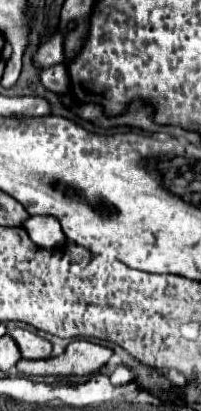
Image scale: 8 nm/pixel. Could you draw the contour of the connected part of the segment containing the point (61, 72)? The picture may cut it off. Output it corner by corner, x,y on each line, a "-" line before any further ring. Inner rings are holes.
63,64
44,69
41,72
41,82
48,90
55,90
60,94
67,94
71,90
67,70

